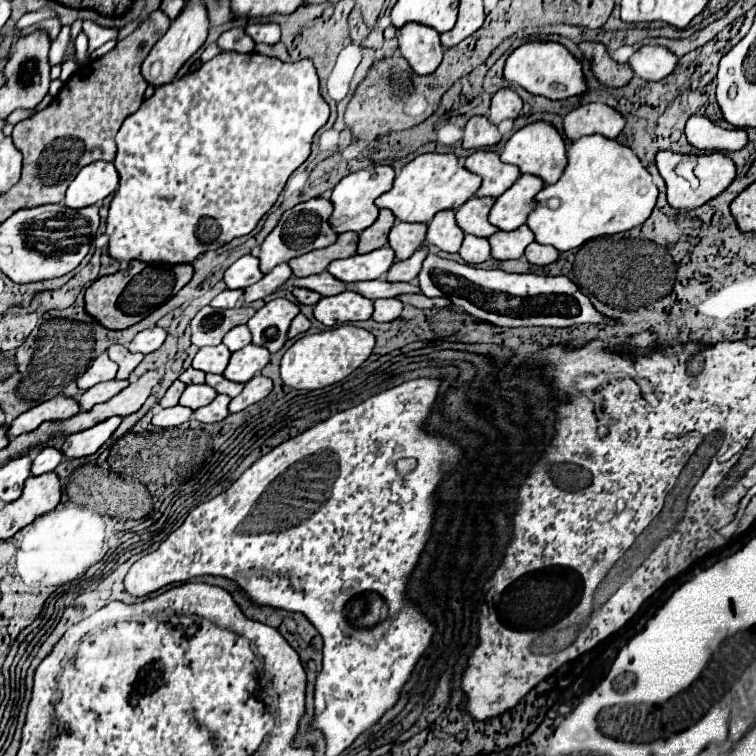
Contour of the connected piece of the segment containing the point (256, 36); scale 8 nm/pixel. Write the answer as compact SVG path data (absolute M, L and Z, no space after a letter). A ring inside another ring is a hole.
M265 23L265 25L249 25L245 27L245 33L255 41L255 43L267 43L273 45L279 41L279 27L275 23Z

